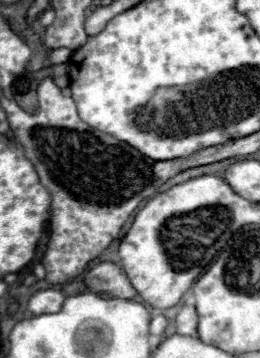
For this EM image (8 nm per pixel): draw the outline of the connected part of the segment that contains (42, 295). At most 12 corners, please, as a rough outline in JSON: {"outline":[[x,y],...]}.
{"outline":[[54,288],[38,290],[28,310],[32,314],[58,312],[64,296]]}

